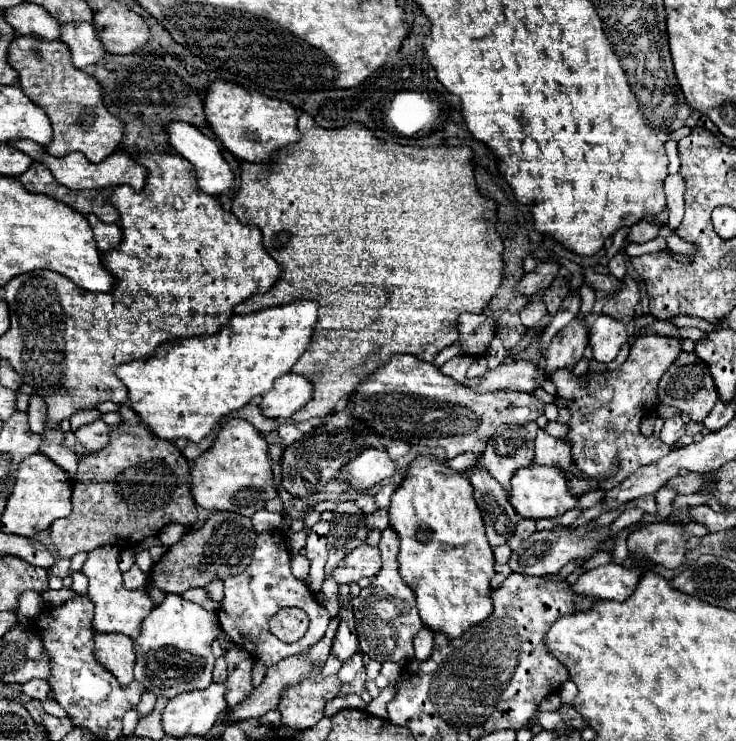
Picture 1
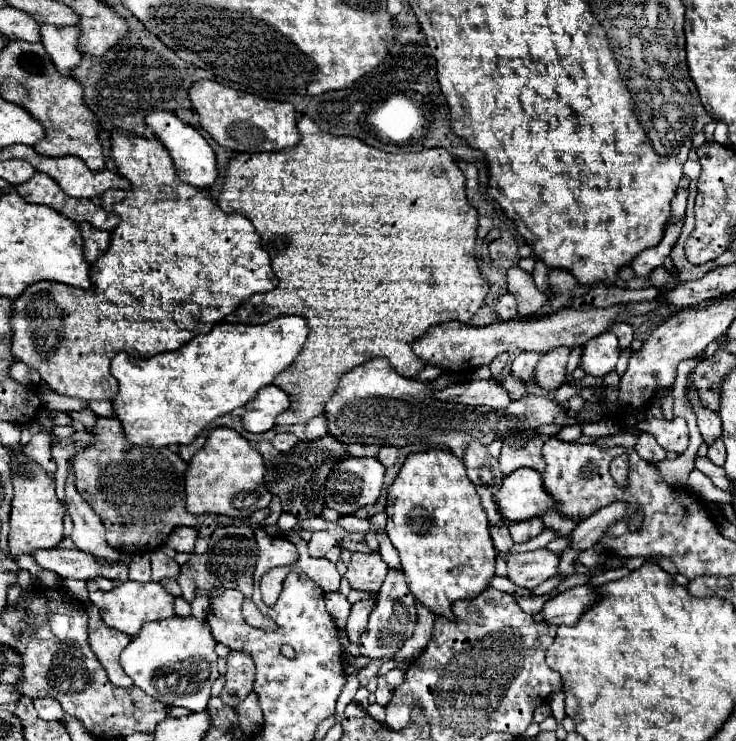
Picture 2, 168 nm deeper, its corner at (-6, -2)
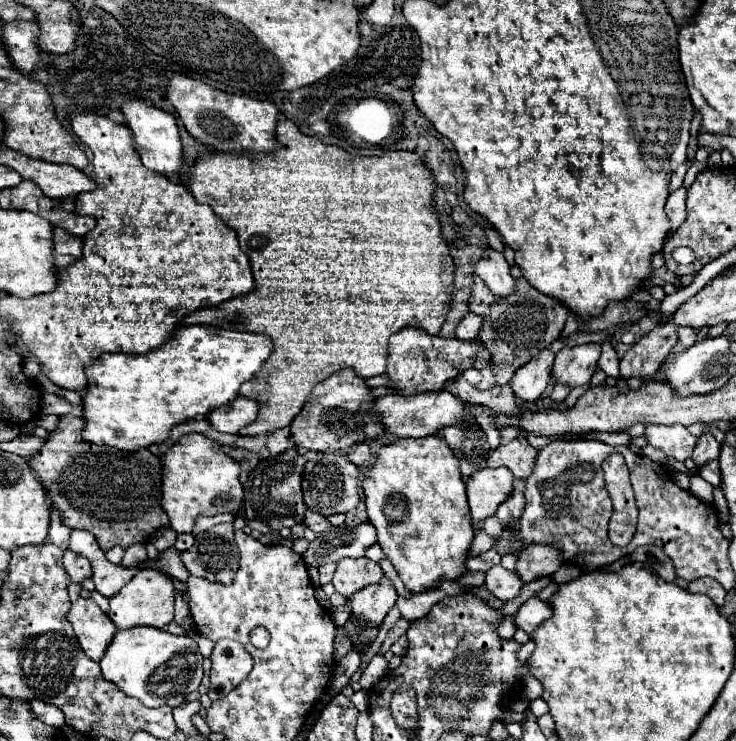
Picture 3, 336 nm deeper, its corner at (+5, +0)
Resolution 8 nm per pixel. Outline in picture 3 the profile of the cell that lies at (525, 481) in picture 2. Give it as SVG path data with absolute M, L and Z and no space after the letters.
M480 469L466 481L468 505L472 511L472 521L484 521L496 513L498 505L512 495L514 477L508 469Z

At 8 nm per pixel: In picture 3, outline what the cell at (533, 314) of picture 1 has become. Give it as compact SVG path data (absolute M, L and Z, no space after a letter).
M488 251L476 263L476 275L496 297L508 297L516 291L516 279L510 275L510 265L498 251Z

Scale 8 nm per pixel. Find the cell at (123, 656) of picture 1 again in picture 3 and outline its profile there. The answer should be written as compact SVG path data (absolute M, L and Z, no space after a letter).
M76 599L68 611L68 621L74 627L76 639L82 651L92 659L100 661L104 657L116 627L108 619L108 615L92 601L92 599Z

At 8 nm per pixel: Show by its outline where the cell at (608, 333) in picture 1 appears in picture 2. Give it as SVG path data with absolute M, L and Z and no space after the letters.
M607 331L607 335L599 335L599 339L591 339L591 343L587 343L583 347L579 367L587 375L603 377L615 369L619 353L621 351L619 351L619 343L617 343L615 335L611 331Z

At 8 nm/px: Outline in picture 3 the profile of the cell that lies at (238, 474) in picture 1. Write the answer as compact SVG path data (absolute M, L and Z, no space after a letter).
M202 433L184 435L162 459L162 507L176 533L190 533L198 515L238 513L244 505L240 463L224 453L222 445Z

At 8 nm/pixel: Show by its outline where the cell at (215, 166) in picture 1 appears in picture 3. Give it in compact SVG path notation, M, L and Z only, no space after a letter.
M128 101L122 107L122 113L126 117L126 125L132 129L134 133L134 141L136 141L136 149L140 153L140 159L144 163L144 167L162 173L162 175L176 175L184 169L184 153L182 153L182 141L180 141L180 133L178 133L178 123L176 119L154 107L148 105L144 101Z

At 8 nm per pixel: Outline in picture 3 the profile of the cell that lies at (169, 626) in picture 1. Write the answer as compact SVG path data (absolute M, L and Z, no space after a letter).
M132 627L118 631L100 661L102 675L128 697L140 699L146 707L178 707L202 681L202 655L190 635L172 635L156 627Z

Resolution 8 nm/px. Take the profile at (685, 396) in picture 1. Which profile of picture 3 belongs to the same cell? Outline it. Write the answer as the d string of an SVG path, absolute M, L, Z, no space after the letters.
M704 431L698 441L696 441L696 447L694 447L694 453L692 453L692 459L696 463L696 467L712 461L712 459L718 459L720 455L720 443L714 439L714 435L710 431Z

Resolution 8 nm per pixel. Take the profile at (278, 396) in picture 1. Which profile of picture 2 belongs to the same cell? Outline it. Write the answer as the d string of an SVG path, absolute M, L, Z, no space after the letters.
M275 385L263 387L247 405L241 415L243 429L249 433L265 433L273 427L275 417L289 407L289 395Z

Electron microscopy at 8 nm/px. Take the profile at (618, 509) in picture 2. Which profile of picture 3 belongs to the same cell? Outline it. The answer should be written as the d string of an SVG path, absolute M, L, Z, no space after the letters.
M530 545L520 551L516 571L524 583L530 583L538 577L556 573L558 567L562 565L562 561L564 561L564 557L562 557L560 549L556 549L552 545Z

